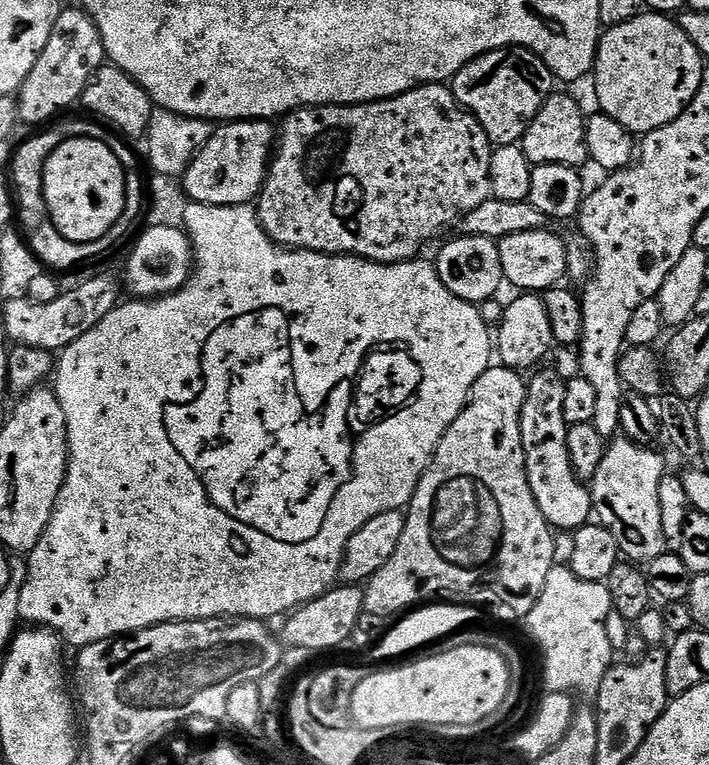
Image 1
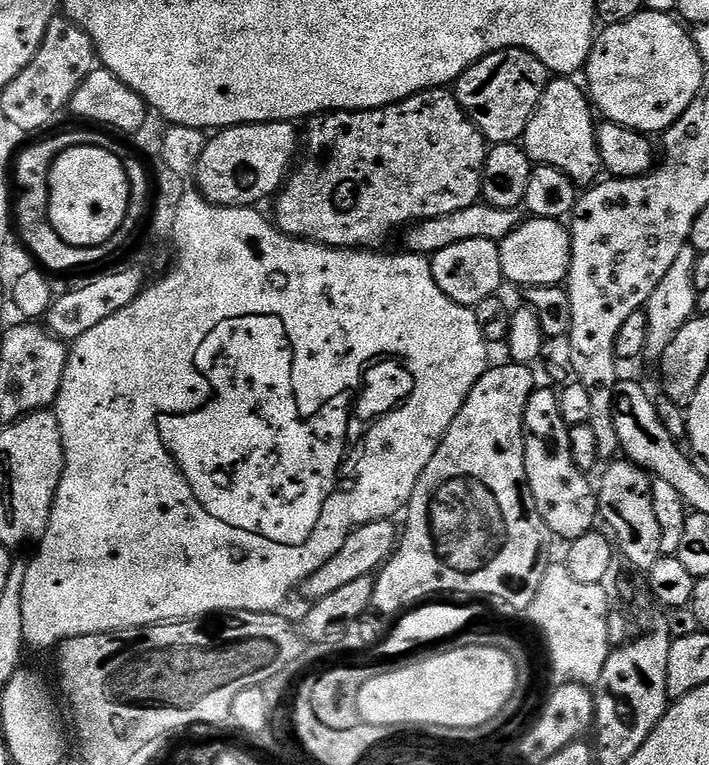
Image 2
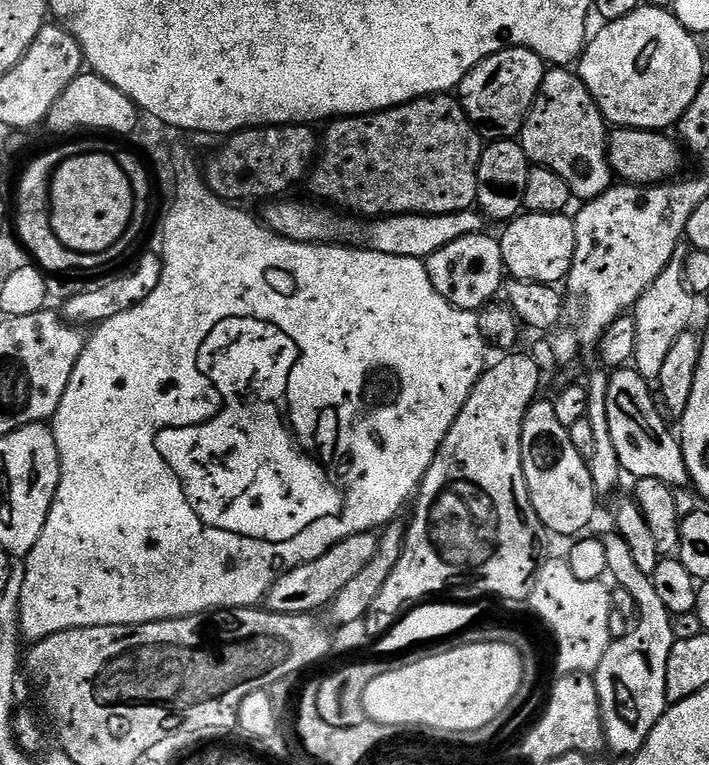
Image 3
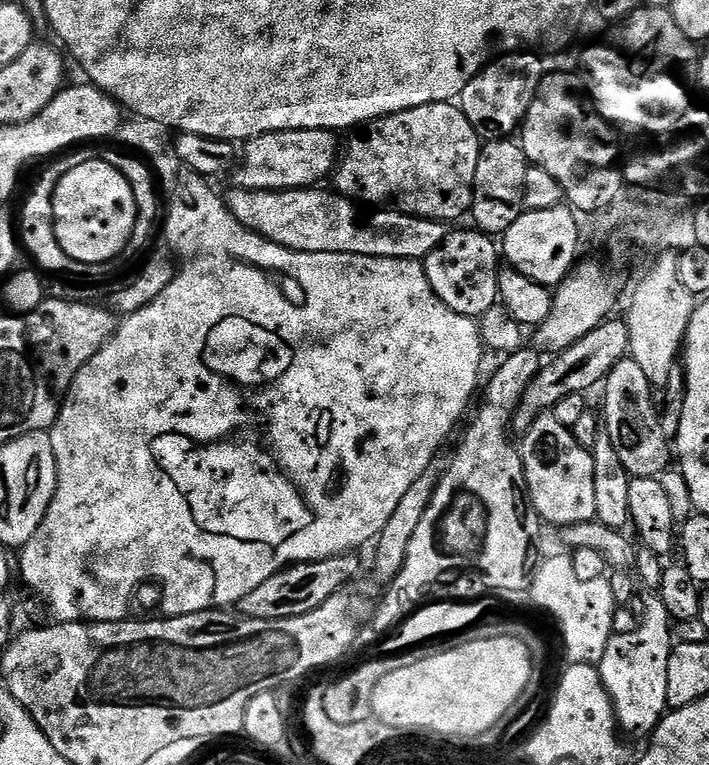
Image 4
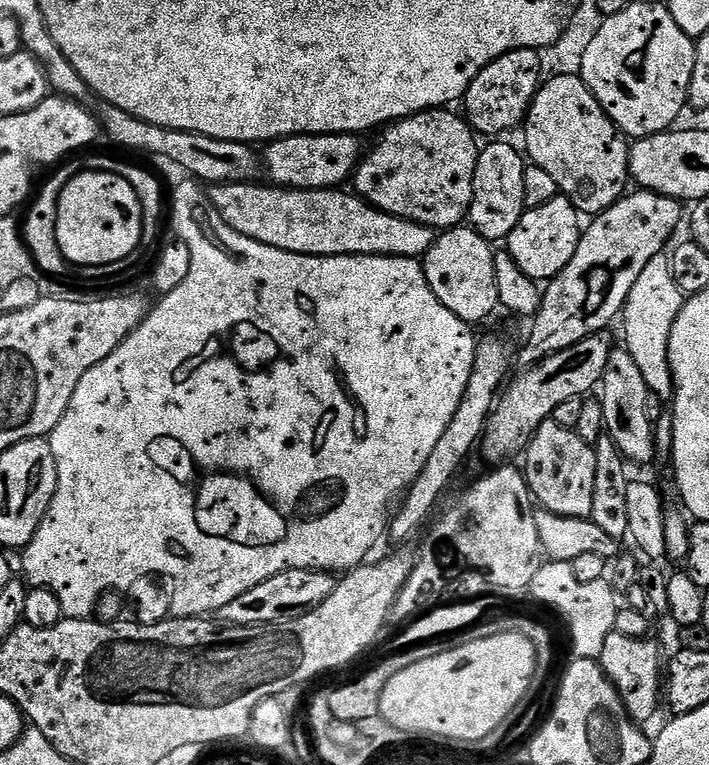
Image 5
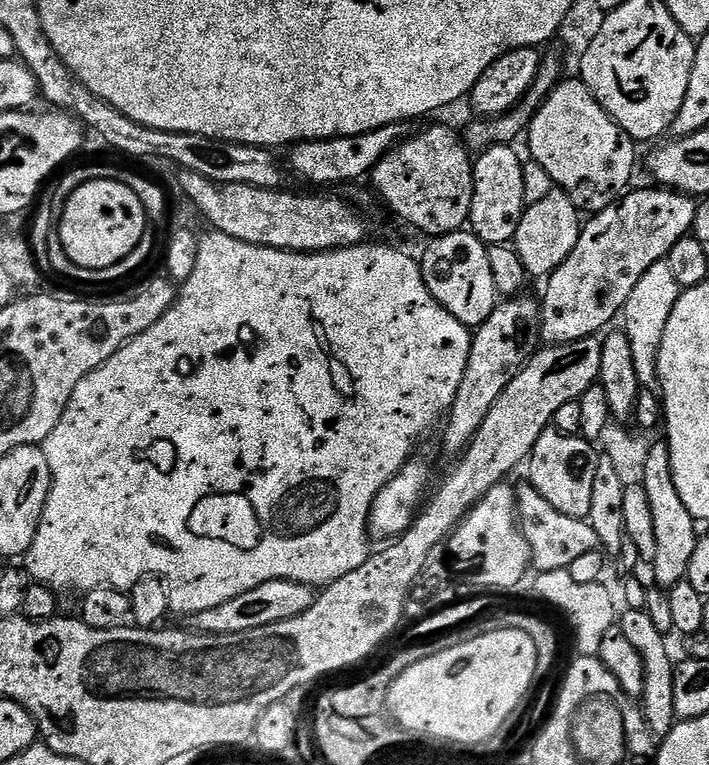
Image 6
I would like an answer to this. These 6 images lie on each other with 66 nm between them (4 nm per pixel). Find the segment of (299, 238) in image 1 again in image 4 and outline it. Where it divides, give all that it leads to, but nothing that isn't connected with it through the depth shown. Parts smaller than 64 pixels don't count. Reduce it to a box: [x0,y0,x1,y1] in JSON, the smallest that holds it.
[334,102,482,222]

